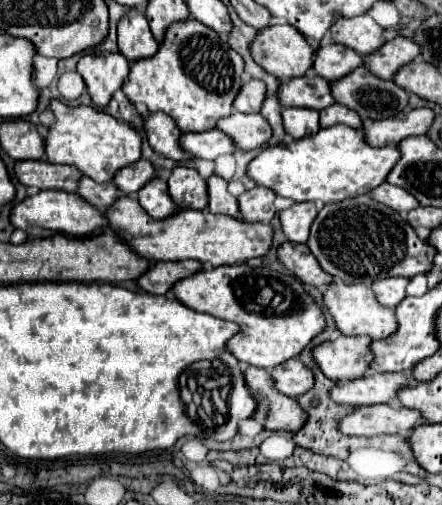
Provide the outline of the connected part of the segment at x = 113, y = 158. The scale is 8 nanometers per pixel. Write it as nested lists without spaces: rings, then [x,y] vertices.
[[[51,100],[49,110],[55,114],[55,122],[45,136],[45,160],[53,164],[71,164],[83,176],[97,182],[111,182],[119,168],[125,168],[141,158],[141,136],[117,122],[111,114],[93,106],[67,106],[61,100]]]

